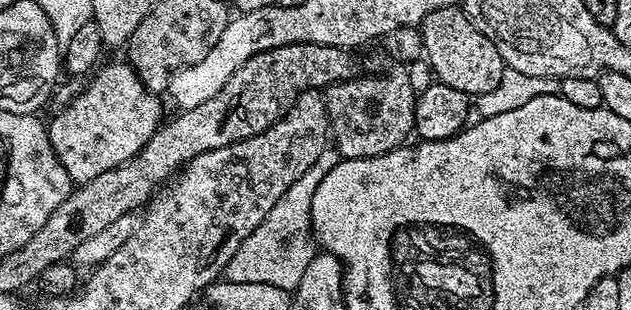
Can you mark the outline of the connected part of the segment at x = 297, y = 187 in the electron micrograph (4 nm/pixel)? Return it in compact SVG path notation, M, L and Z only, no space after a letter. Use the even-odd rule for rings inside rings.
M327 148L320 156L320 160L316 160L316 164L312 164L312 168L308 168L308 172L304 172L304 176L300 176L300 180L296 180L296 184L292 184L288 192L284 192L284 196L280 196L280 200L276 200L272 212L264 216L263 222L247 236L240 244L239 250L228 260L225 280L237 283L272 284L289 292L295 290L311 258L316 254L315 248L308 246L308 242L312 240L310 229L312 196L316 196L320 180L324 180L324 176L328 176L328 172L336 168L338 161L340 161L338 151Z

